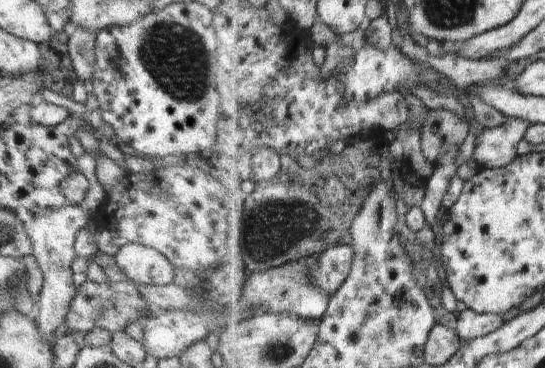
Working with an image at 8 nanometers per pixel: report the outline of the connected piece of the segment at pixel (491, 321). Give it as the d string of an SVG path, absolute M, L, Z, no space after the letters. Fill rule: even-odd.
M469 307L460 314L458 319L457 330L465 343L489 335L506 323L503 314L480 314Z

